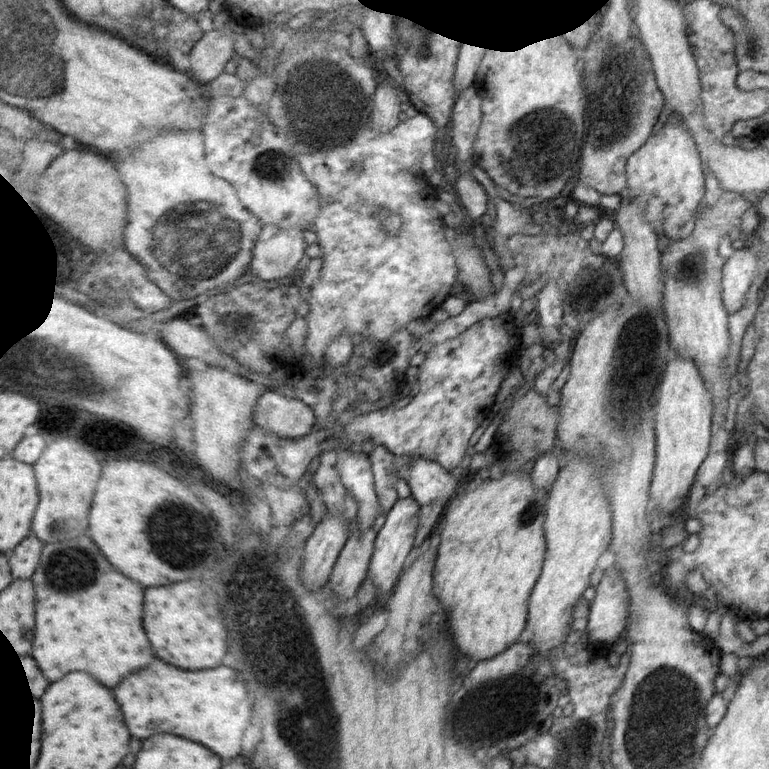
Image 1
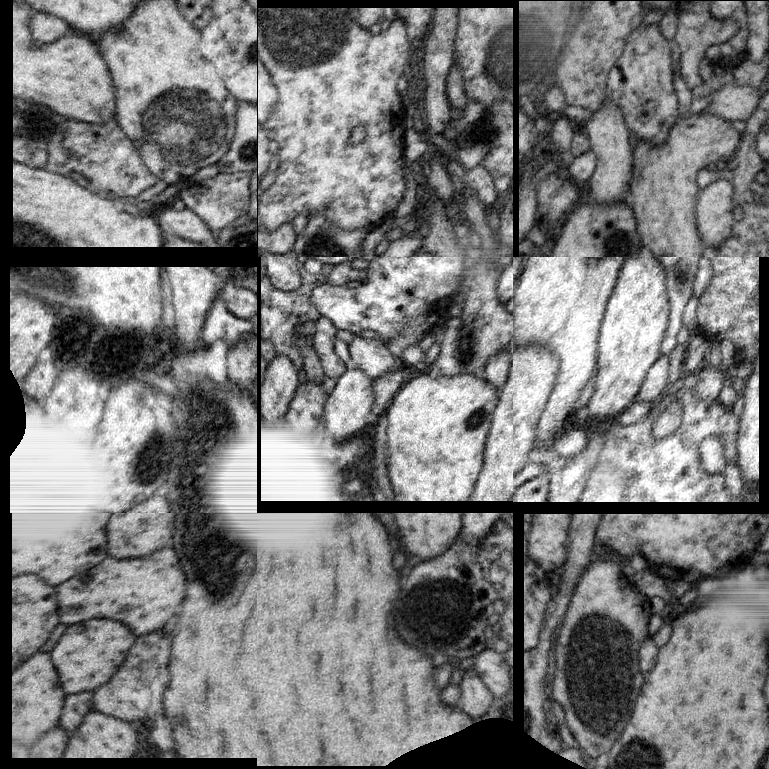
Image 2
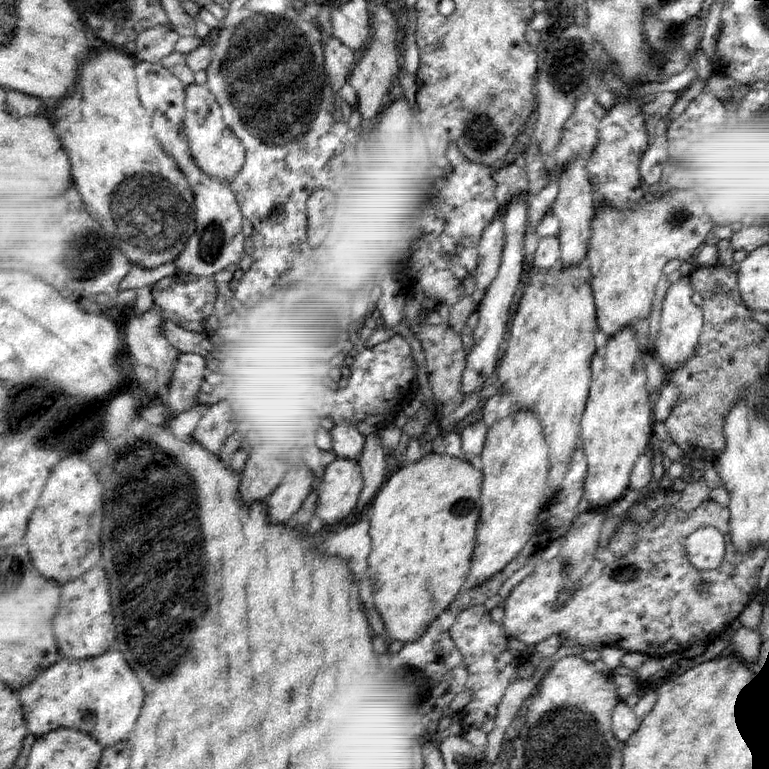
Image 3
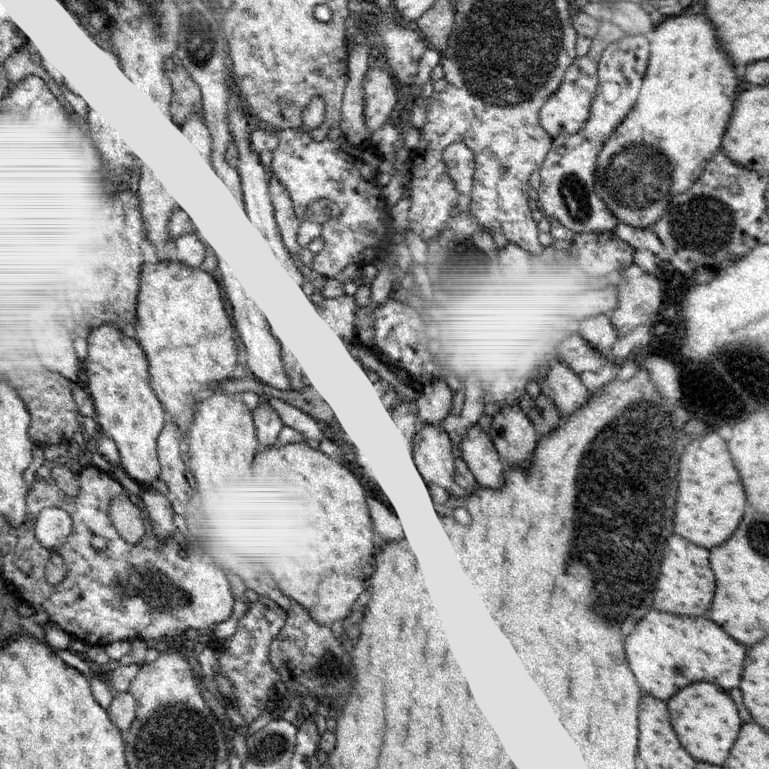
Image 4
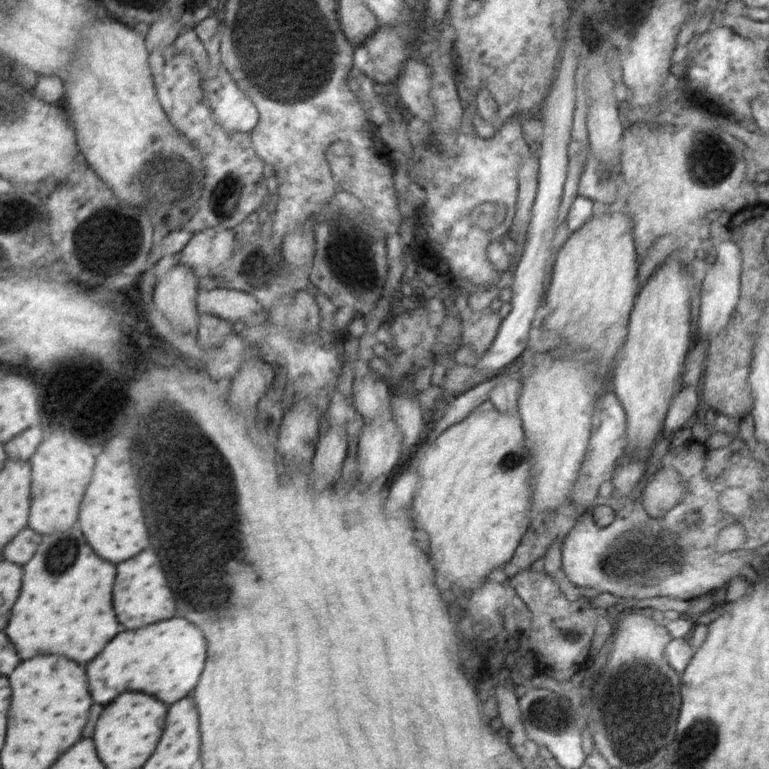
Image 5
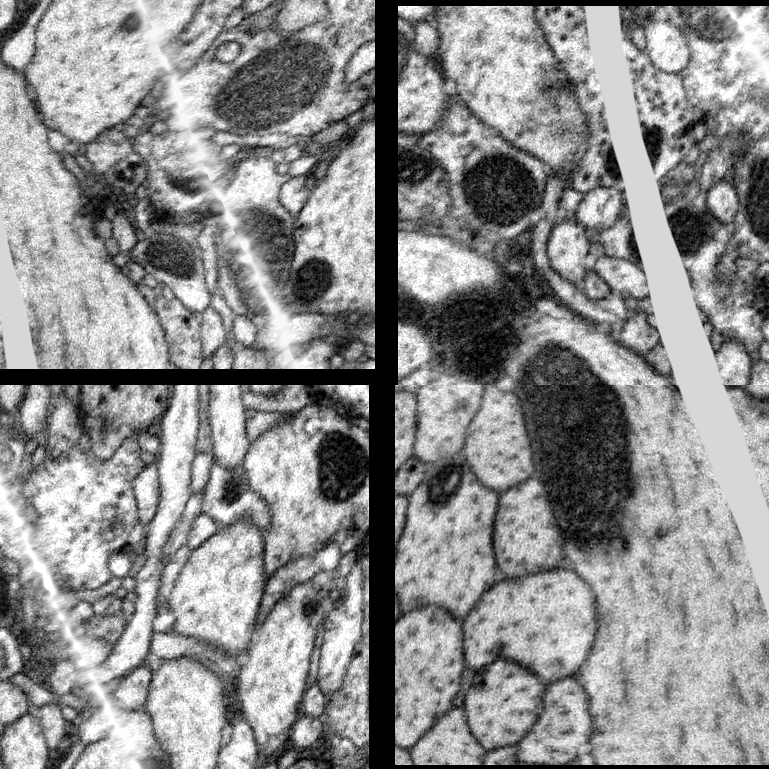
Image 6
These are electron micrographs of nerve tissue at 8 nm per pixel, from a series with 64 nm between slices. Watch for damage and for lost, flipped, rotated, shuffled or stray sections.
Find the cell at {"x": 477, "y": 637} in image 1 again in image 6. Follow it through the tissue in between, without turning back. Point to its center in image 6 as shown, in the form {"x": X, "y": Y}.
{"x": 97, "y": 54}

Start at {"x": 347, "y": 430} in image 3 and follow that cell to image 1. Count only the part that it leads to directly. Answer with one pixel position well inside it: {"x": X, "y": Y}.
{"x": 431, "y": 484}

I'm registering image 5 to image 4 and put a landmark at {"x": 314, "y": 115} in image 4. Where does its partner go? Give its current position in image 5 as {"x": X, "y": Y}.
{"x": 487, "y": 111}

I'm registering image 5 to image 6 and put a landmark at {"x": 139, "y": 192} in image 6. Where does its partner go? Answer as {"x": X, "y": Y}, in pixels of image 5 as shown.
{"x": 523, "y": 642}

